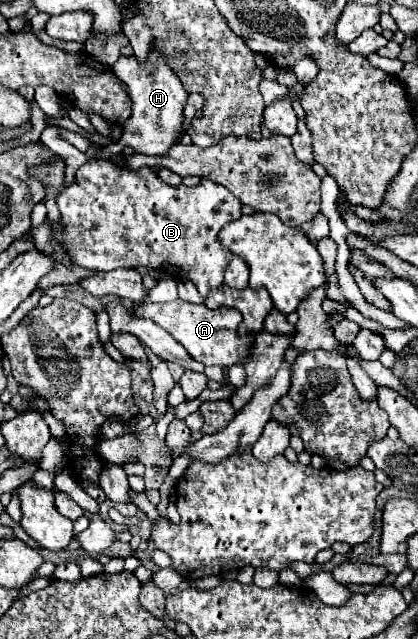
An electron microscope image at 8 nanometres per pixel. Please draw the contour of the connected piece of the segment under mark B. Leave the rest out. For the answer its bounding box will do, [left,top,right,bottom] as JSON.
[49,160,241,296]

